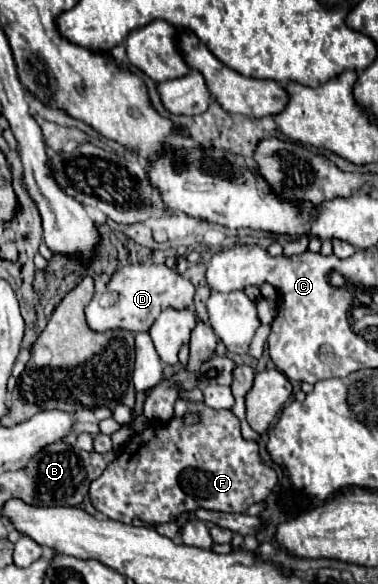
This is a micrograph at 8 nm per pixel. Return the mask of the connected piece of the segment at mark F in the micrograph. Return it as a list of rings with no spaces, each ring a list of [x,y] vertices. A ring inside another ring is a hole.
[[[179,401],[175,403],[175,419],[171,419],[169,423],[147,425],[147,429],[143,431],[143,443],[141,433],[133,435],[133,439],[119,453],[119,457],[113,463],[109,463],[109,467],[99,479],[91,483],[89,497],[97,511],[119,523],[131,523],[133,519],[141,519],[145,523],[167,523],[175,521],[181,513],[195,511],[199,507],[227,513],[243,513],[253,503],[269,497],[275,485],[277,471],[263,463],[257,441],[243,439],[239,419],[231,411],[215,411],[205,403]],[[187,411],[199,411],[201,421],[187,427],[181,421],[183,413]]]

